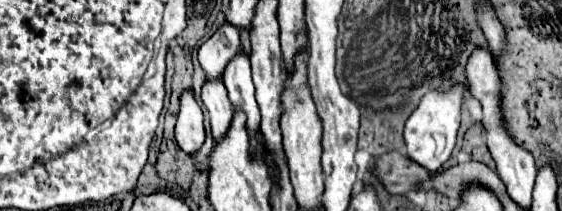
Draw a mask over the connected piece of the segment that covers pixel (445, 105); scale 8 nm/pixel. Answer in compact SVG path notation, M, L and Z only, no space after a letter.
M457 84L449 88L447 92L443 90L431 90L423 96L419 108L409 116L405 124L405 146L407 146L407 158L423 166L429 176L441 170L441 166L449 160L451 150L455 148L455 138L459 130L459 118L461 118L461 98L463 98L463 86Z

